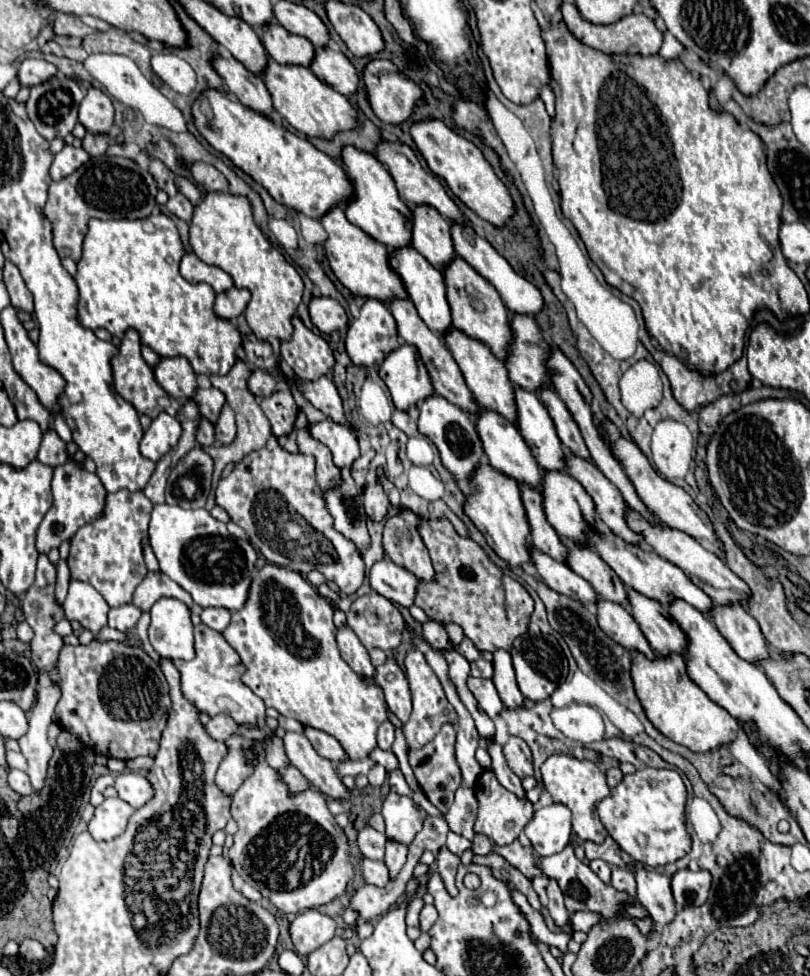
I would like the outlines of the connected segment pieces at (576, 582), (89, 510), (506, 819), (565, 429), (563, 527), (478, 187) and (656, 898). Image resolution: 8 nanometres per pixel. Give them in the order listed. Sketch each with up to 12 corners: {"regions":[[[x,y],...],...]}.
{"regions":[[[529,547],[547,587],[595,603],[597,593],[567,563]],[[75,459],[55,467],[39,553],[105,511],[107,491]],[[493,771],[475,783],[475,833],[513,843],[533,803],[511,795]],[[559,395],[539,399],[555,423],[563,447],[591,461],[579,427]],[[543,471],[541,497],[551,527],[587,545],[595,507],[565,471]],[[441,119],[411,125],[429,169],[501,227],[513,201],[483,153]],[[637,869],[637,899],[657,925],[675,919],[665,875]]]}

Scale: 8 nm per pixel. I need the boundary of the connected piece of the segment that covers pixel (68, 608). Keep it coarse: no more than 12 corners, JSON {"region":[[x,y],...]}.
{"region":[[71,581],[63,611],[83,629],[107,625],[109,605],[91,585]]}

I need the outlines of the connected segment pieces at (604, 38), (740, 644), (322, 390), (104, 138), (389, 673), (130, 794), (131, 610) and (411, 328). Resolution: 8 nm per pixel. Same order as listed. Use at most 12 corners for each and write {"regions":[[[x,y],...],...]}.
{"regions":[[[561,5],[563,23],[607,55],[655,55],[661,33],[645,15],[611,25],[585,21]],[[739,605],[707,615],[745,661],[767,657],[757,621]],[[297,381],[303,395],[335,423],[349,419],[335,383]],[[91,135],[83,139],[83,149],[91,157],[105,155],[115,139]],[[393,657],[377,667],[377,685],[401,723],[411,715],[407,679]],[[133,771],[115,775],[115,791],[135,809],[153,797]],[[133,603],[109,611],[109,627],[127,631],[141,611]],[[409,299],[389,301],[397,333],[417,347],[435,393],[477,405],[445,343]]]}

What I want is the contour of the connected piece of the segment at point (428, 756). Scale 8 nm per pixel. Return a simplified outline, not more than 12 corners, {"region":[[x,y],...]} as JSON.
{"region":[[455,729],[409,751],[409,763],[427,799],[447,813],[461,771]]}

